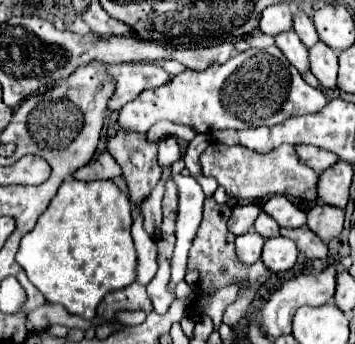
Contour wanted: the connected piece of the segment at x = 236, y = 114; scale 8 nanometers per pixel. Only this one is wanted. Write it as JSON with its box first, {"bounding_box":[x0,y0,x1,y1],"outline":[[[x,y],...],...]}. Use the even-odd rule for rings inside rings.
{"bounding_box":[119,46,327,132],"outline":[[[277,46],[269,48],[247,48],[245,52],[229,58],[223,64],[211,64],[211,68],[203,72],[185,70],[177,76],[173,76],[173,82],[155,90],[143,90],[135,100],[131,100],[127,106],[119,110],[119,130],[125,132],[147,132],[155,122],[167,118],[175,124],[187,124],[193,126],[197,132],[213,132],[213,130],[245,130],[245,128],[257,128],[257,126],[275,126],[287,118],[303,116],[319,112],[327,104],[327,96],[309,86],[299,70],[291,64],[287,64],[287,58],[283,52],[279,52]]]}

